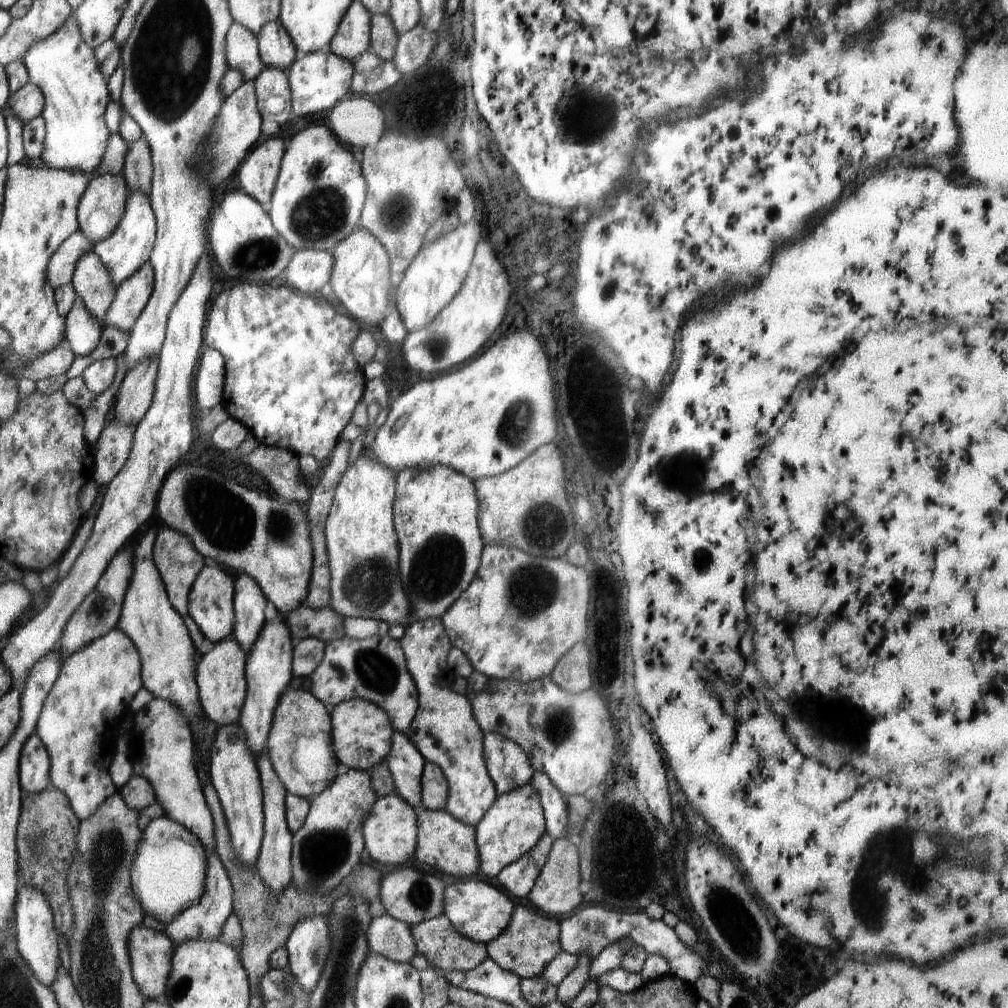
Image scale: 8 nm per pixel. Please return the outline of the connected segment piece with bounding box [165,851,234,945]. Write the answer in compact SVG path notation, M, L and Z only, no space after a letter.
M206 851L208 870L206 873L205 893L198 904L187 908L170 924L166 925L165 933L175 945L194 939L214 940L222 934L228 916L233 913L233 888L224 865L216 852Z

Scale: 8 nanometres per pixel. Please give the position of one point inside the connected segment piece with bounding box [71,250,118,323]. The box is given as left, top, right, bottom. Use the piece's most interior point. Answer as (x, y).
(92, 280)

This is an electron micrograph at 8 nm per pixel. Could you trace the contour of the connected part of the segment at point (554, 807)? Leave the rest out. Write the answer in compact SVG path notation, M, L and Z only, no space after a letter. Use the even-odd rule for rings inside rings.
M534 769L530 783L538 791L543 808L546 832L553 839L566 838L568 824L568 805L563 794L552 784L552 781L540 771Z

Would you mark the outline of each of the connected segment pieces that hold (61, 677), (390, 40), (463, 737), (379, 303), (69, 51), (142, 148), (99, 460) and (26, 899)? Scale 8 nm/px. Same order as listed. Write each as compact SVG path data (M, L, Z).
M114 628L110 633L99 639L95 639L90 645L78 653L75 653L72 657L67 657L62 662L58 676L56 677L54 686L50 689L50 692L46 695L44 699L37 725L35 726L35 733L43 739L43 743L47 747L48 754L51 757L51 784L50 786L63 792L70 799L71 806L74 808L75 814L80 818L80 820L87 819L96 814L97 810L102 806L103 802L107 800L108 797L114 796L116 788L114 784L110 784L110 774L108 774L108 768L111 768L110 762L112 762L112 752L114 752L114 732L122 726L122 718L128 714L130 710L130 702L134 698L134 694L142 688L142 658L139 654L138 648L136 648L135 643L132 642L131 638L128 638L127 634L124 634L118 628Z
M371 15L371 47L382 60L390 61L395 55L399 35L394 28L390 15Z
M420 619L410 623L406 626L400 641L408 670L414 679L419 696L418 712L416 712L414 722L410 725L406 736L426 761L436 763L444 773L449 786L445 810L460 822L475 826L492 806L498 794L486 768L483 751L483 736L485 734L477 725L468 695L458 694L453 689L453 673L447 661L452 644L446 634L442 619Z
M358 226L344 240L336 244L332 256L335 265L331 272L330 284L338 300L346 306L350 316L358 322L378 326L384 318L384 312L387 312L388 294L394 280L386 250L382 248L382 244L376 240L375 236Z
M74 12L50 37L35 42L35 45L24 53L21 61L27 68L29 82L39 86L46 100L46 106L41 115L46 122L47 134L40 159L50 169L82 171L92 178L96 168L100 166L101 158L104 158L111 134L106 125L106 112L111 102L111 94L107 87L108 80L100 72L94 49L86 44Z
M143 136L141 139L134 141L131 144L130 149L128 149L126 168L122 170L122 176L126 178L127 186L131 192L142 191L144 194L149 194L153 177L153 162L151 159L149 144Z
M116 421L102 429L96 445L96 478L100 494L121 472L129 460L133 448L135 426Z
M23 881L19 884L19 893L15 900L15 941L19 953L23 955L27 965L35 973L36 978L44 986L50 987L57 980L60 969L58 958L58 940L56 940L56 928L52 922L52 913L48 908L46 897L36 889L26 886Z

